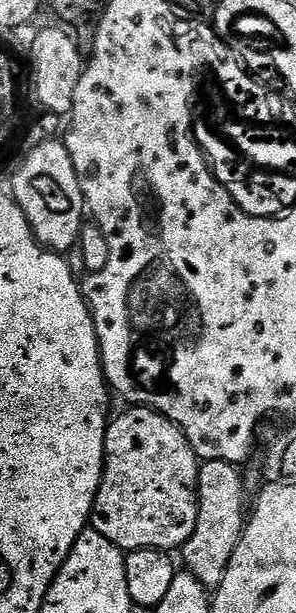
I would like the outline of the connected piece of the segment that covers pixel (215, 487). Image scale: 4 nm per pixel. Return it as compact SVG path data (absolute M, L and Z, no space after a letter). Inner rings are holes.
M202 461L198 467L198 514L196 531L180 546L185 572L191 573L203 589L213 591L224 579L232 551L240 543L248 520L248 497L239 466L227 461Z

